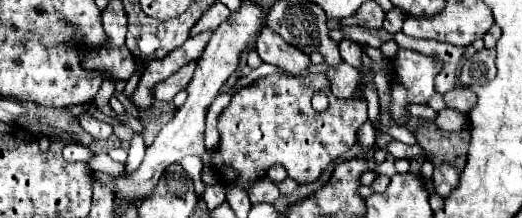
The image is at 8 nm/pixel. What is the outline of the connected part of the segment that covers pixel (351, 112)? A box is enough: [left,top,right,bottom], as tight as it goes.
[211,74,367,190]

